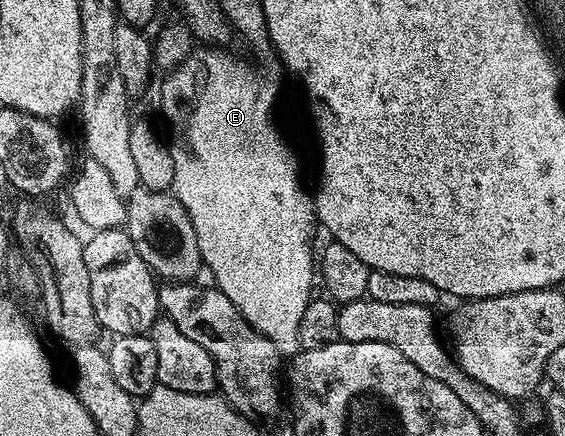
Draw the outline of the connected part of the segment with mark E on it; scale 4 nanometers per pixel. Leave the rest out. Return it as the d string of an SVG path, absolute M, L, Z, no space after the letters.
M204 46L204 60L200 60L200 68L196 68L196 60L190 60L187 57L185 58L188 61L188 64L185 64L184 61L173 69L172 73L169 73L169 76L166 80L162 81L160 84L160 92L163 95L162 98L162 108L164 110L164 116L168 119L168 124L172 127L172 140L170 136L170 147L172 150L172 157L174 158L174 182L171 186L171 191L175 196L180 199L182 202L182 206L186 210L186 214L190 214L190 218L192 219L192 225L194 226L194 230L196 231L196 237L198 238L198 246L200 247L200 259L206 265L207 271L208 268L212 271L212 276L214 279L215 287L219 288L224 292L226 297L230 298L230 302L237 307L237 310L241 312L242 318L246 320L258 332L258 334L264 335L266 338L270 340L280 352L281 357L291 358L296 355L297 352L301 351L300 343L298 342L298 322L302 322L302 310L306 310L306 306L308 305L308 301L313 299L314 292L312 292L312 272L314 276L314 256L312 260L312 224L317 223L316 218L316 209L313 205L313 202L309 199L305 199L305 193L303 190L303 186L299 186L296 188L296 185L302 182L302 176L296 173L296 169L298 169L298 162L296 162L292 156L289 156L288 148L283 147L279 136L276 134L276 130L272 128L271 120L269 119L269 103L272 100L273 92L276 92L276 83L277 83L277 68L275 61L269 60L263 54L257 55L256 60L256 72L251 72L250 69L247 68L244 64L239 64L238 61L235 60L232 56L227 56L227 51L217 50L212 46Z

